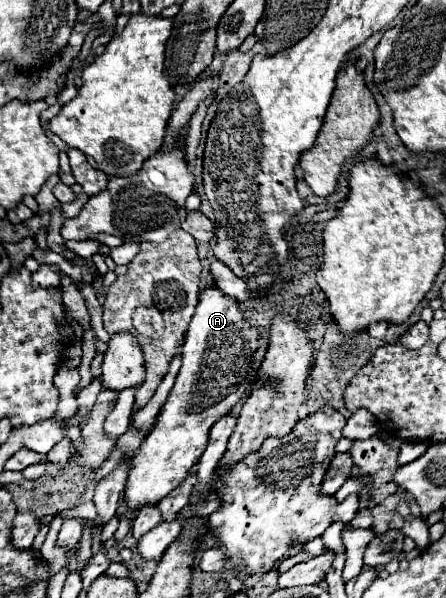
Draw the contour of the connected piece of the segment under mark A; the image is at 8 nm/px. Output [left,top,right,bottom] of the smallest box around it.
[124,287,258,513]

